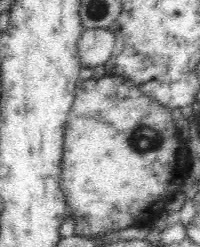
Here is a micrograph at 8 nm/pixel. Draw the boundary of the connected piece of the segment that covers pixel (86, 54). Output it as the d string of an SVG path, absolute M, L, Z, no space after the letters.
M109 28L85 29L77 44L79 61L84 68L105 65L112 57L115 36Z

